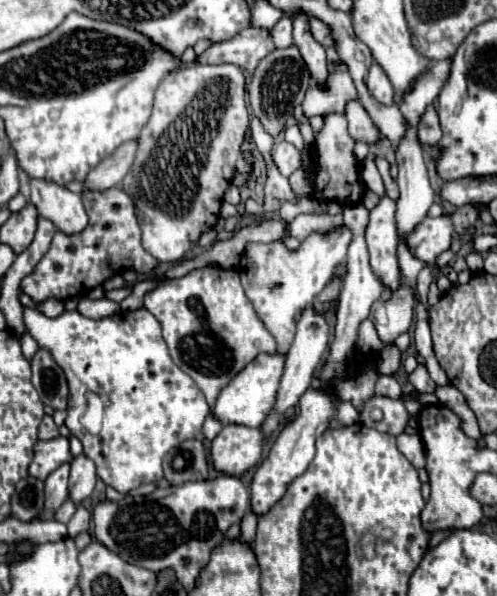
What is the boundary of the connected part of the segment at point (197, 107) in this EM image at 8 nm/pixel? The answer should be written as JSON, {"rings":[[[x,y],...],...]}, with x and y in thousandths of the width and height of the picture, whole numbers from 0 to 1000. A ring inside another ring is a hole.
{"rings":[[[390,109],[338,122],[318,143],[306,196],[282,223],[270,277],[245,304],[249,324],[258,324],[274,344],[274,364],[286,381],[286,414],[318,438],[366,438],[398,398],[439,371],[447,327],[471,297],[471,277],[503,203],[491,159],[495,133],[475,109]]]}

